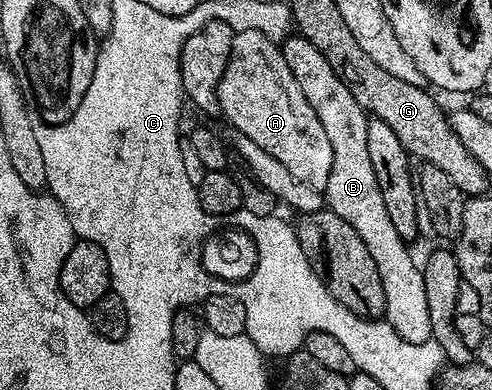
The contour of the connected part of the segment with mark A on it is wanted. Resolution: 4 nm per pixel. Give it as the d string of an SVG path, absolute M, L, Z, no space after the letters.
M257 29L235 34L234 48L218 86L218 109L233 130L252 137L264 153L272 153L300 181L325 192L328 173L332 173L332 144L274 39Z

